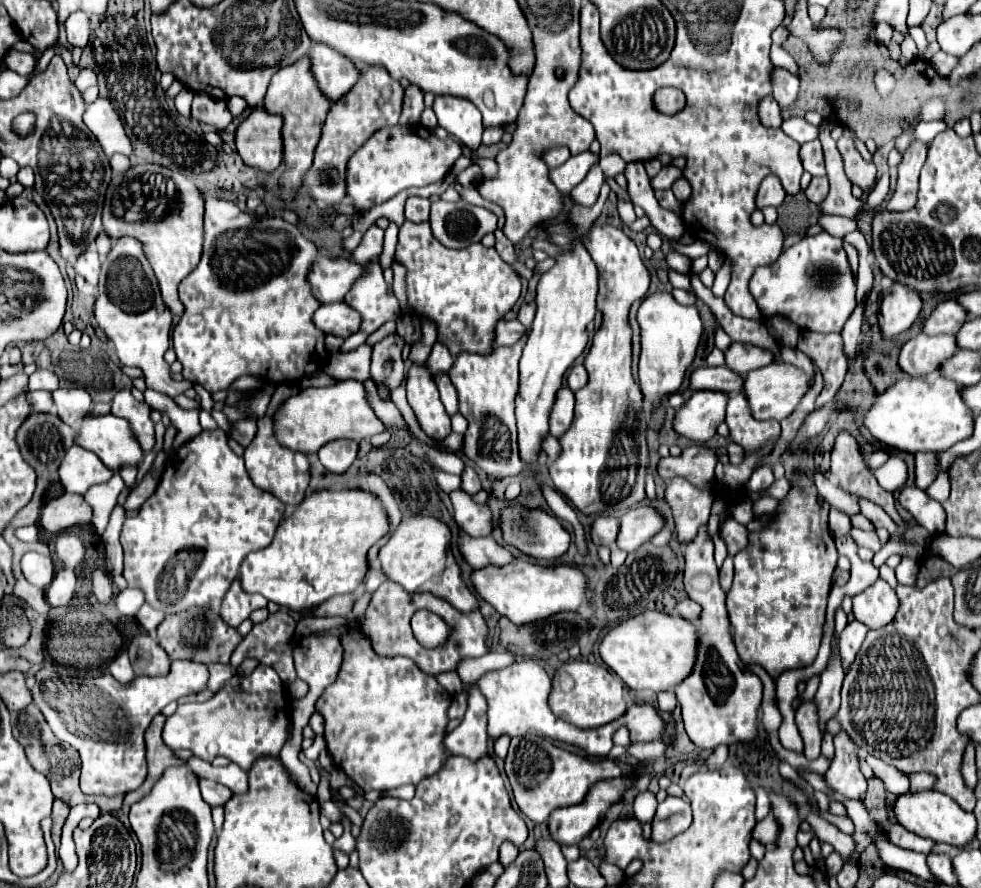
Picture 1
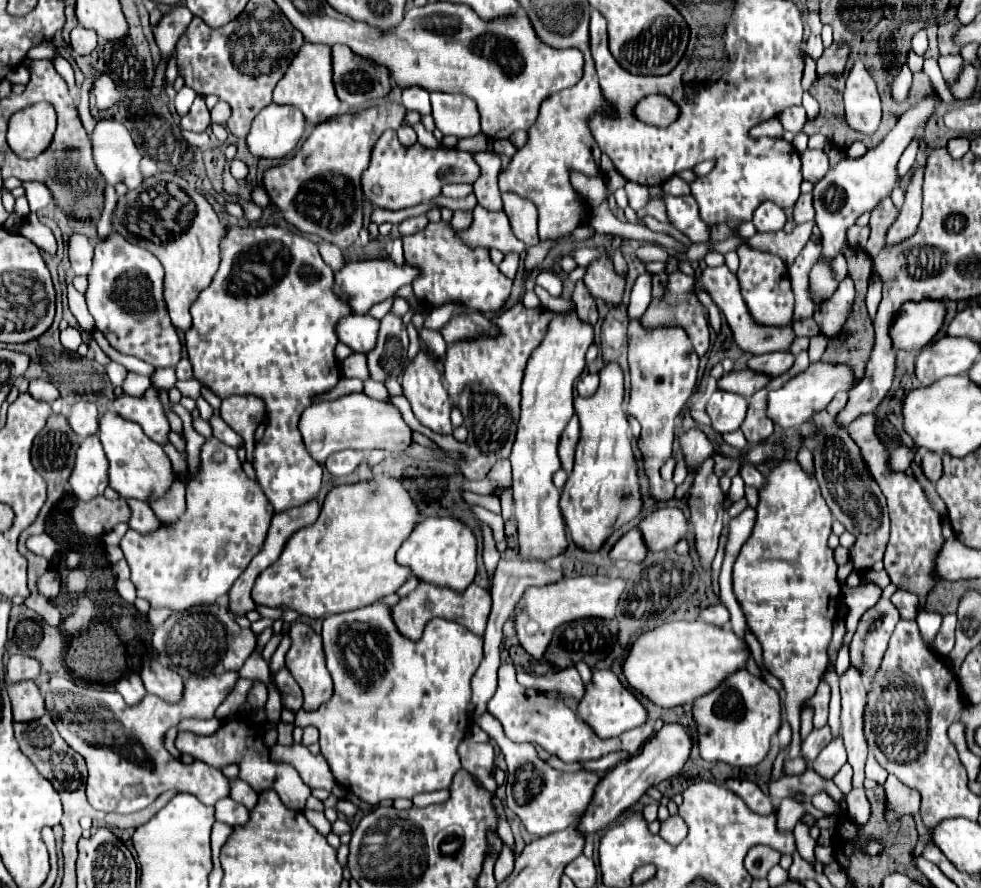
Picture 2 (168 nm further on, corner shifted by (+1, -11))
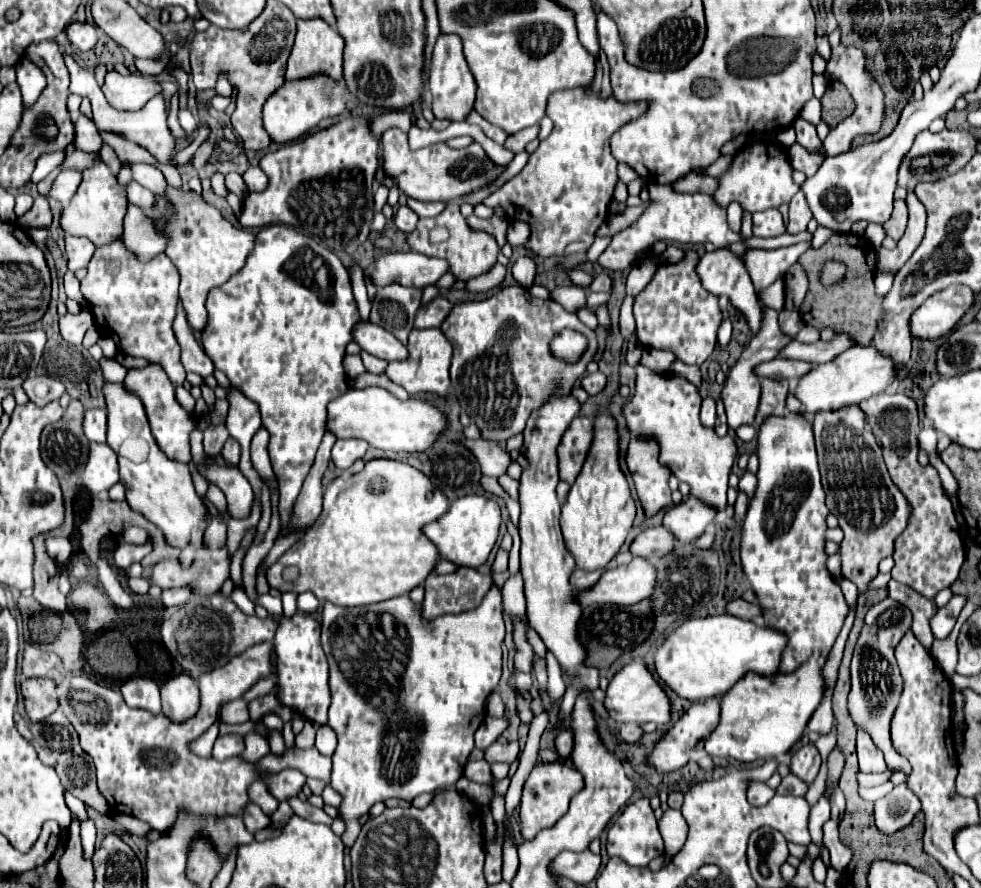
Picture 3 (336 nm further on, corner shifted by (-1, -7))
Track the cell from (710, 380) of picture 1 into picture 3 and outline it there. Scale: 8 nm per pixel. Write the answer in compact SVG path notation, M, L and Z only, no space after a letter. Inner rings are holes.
M776 358L772 362L766 362L762 366L756 368L756 374L762 378L788 378L788 380L796 380L802 378L804 374L808 374L808 370L812 370L814 364L804 362L804 360L788 360L788 358Z

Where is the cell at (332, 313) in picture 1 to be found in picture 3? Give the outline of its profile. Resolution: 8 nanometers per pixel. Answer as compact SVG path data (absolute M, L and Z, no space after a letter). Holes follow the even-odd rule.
M358 322L354 334L362 350L386 362L400 362L408 358L408 348L394 334L388 334L388 330L384 330L382 326L372 326L372 322Z

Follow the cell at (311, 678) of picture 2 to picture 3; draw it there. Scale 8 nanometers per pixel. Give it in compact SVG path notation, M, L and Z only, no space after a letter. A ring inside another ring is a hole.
M294 614L292 618L280 616L280 628L274 638L276 648L276 668L278 668L278 700L284 706L296 708L308 722L326 724L328 722L328 706L330 706L330 688L328 688L328 662L324 658L320 646L320 624L310 614Z

